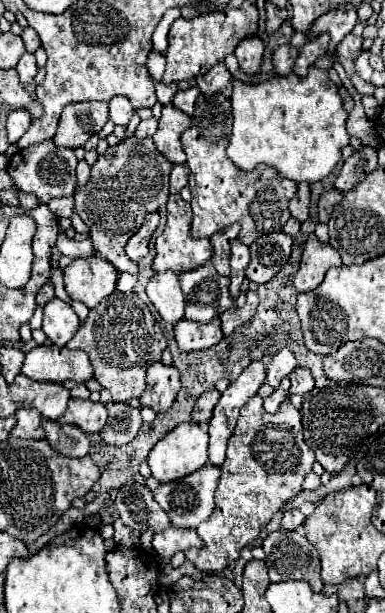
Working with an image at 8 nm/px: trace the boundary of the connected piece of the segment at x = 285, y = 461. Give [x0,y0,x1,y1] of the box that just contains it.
[184,395,316,573]

